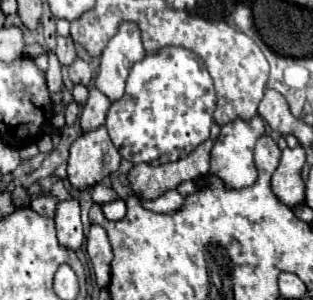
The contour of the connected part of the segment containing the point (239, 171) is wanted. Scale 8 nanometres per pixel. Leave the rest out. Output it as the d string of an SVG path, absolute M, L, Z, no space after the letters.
M256 115L250 123L244 121L232 121L228 125L222 127L214 147L212 147L212 159L210 159L210 175L220 177L228 187L232 189L240 189L240 187L248 187L256 181L256 169L254 169L254 159L252 159L252 151L256 145L256 139L264 133L264 119L260 115Z

